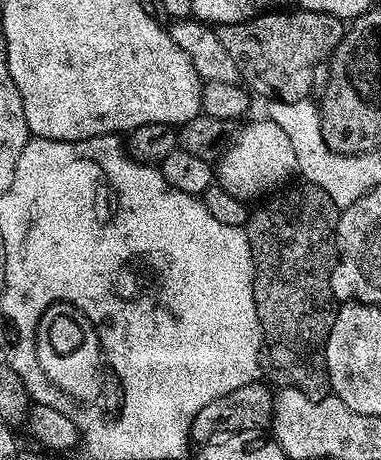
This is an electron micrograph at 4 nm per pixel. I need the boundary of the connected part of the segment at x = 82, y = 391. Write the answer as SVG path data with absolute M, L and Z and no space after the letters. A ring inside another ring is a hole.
M54 303L44 310L42 317L39 319L39 327L36 331L36 347L38 349L38 361L41 362L42 371L49 377L49 381L53 381L53 383L57 385L62 392L70 396L71 399L75 399L87 405L96 402L102 396L103 378L101 379L101 365L103 366L103 354L102 348L99 345L99 338L97 337L92 322L89 321L88 318L80 316L79 311L70 303ZM62 317L68 317L69 319L75 320L77 325L79 325L79 330L82 331L82 342L64 350L67 351L65 353L59 351L61 349L56 345L53 334L51 333L51 326L54 320Z

